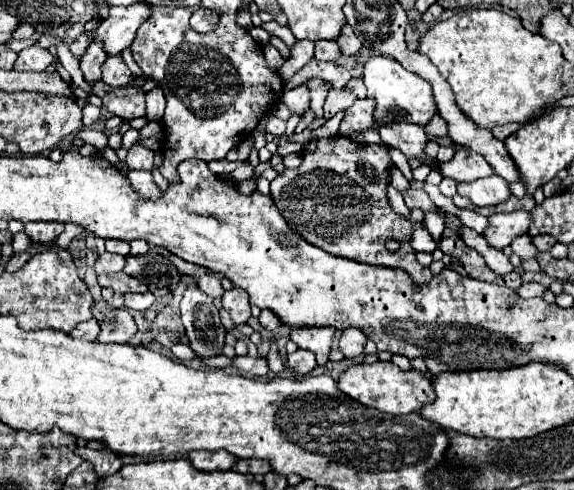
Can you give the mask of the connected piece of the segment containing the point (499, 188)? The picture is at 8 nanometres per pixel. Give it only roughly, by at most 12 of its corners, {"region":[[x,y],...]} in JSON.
{"region":[[499,175],[457,183],[457,193],[479,207],[499,205],[511,195]]}

